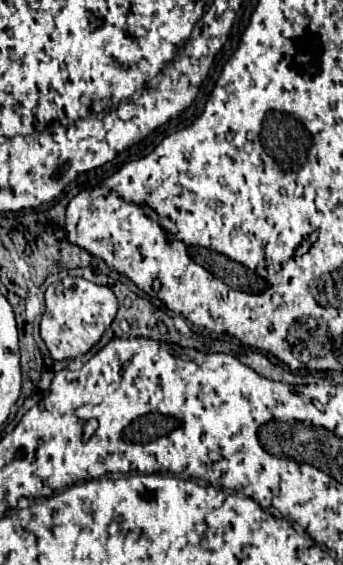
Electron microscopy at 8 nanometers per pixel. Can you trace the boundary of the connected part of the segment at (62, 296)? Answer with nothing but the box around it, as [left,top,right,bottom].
[40,276,117,360]

